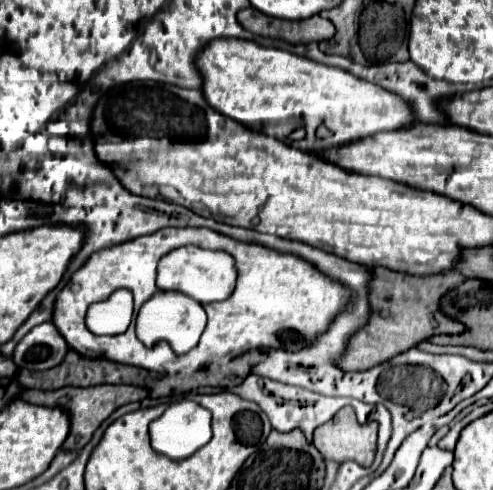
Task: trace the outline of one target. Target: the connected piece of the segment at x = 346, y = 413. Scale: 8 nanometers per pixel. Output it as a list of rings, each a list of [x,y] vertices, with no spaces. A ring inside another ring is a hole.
[[[344,407],[314,431],[314,443],[324,459],[356,461],[362,467],[370,467],[376,457],[376,435],[376,421],[362,425],[356,421],[352,407]]]

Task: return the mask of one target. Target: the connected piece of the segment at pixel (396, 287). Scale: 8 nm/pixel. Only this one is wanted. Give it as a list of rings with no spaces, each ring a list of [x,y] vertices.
[[[378,269],[376,279],[372,283],[372,293],[370,293],[374,315],[370,323],[352,337],[346,355],[340,359],[340,367],[344,371],[368,371],[374,365],[380,365],[416,347],[418,343],[428,341],[434,335],[462,333],[464,325],[452,319],[450,315],[446,315],[440,307],[440,299],[448,293],[448,285],[458,287],[460,283],[464,283],[464,277],[460,273],[414,277],[408,273]]]

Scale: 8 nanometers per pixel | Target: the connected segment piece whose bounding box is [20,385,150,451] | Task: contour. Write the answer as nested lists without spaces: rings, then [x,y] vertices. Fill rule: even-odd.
[[[94,385],[94,387],[62,387],[56,391],[24,391],[20,397],[28,403],[34,405],[44,405],[44,407],[64,407],[72,415],[72,429],[70,435],[64,443],[64,449],[70,451],[80,451],[94,435],[94,431],[106,421],[118,407],[132,403],[132,401],[142,401],[148,397],[150,391],[146,387],[134,387],[134,385]]]

